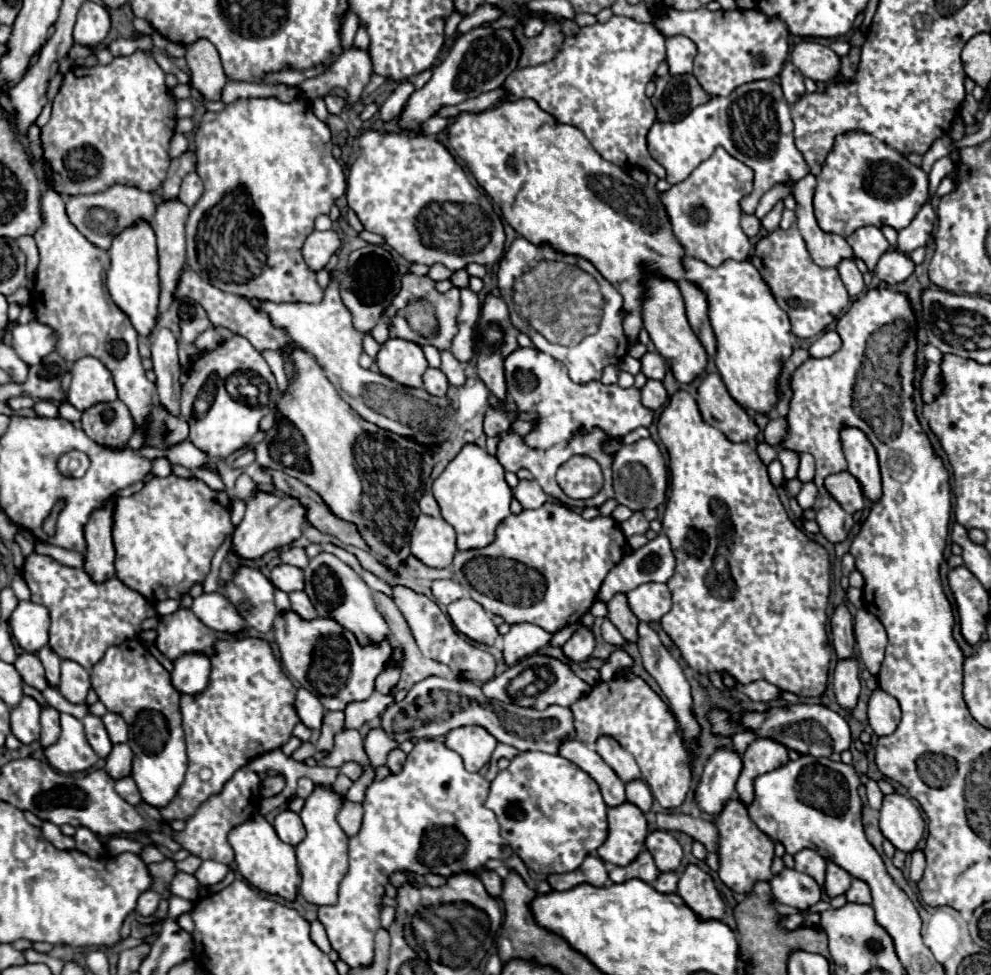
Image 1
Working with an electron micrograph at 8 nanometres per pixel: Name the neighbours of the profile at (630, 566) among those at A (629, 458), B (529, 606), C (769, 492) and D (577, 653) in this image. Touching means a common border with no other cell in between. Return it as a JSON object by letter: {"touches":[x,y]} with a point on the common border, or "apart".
{"A":"apart","B":{"touches":[607,576]},"C":{"touches":[673,555]},"D":"apart"}

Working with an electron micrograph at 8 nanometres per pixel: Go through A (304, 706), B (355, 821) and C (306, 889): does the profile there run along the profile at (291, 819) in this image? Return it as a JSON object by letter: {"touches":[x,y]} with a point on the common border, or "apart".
{"A":"apart","B":"apart","C":{"touches":[304,828]}}

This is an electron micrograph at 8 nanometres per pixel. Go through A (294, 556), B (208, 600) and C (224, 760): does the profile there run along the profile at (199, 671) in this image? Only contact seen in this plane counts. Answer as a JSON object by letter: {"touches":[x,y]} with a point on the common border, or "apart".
{"A":"apart","B":"apart","C":{"touches":[207,681]}}

